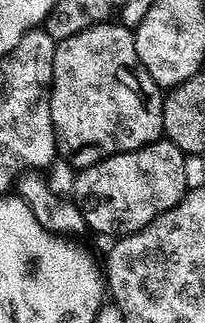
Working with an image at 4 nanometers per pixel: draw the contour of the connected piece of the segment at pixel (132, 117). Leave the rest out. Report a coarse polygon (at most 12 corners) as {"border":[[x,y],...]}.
{"border":[[111,20],[57,43],[50,107],[75,168],[159,141],[163,91]]}

